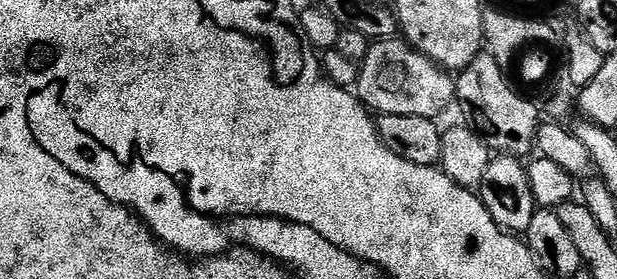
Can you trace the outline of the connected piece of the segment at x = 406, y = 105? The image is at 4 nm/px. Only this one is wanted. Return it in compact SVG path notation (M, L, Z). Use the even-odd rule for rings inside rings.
M397 38L370 43L367 58L361 61L359 69L356 95L366 108L383 116L411 114L432 120L447 111L457 95L454 77L446 69L432 64L423 53Z

